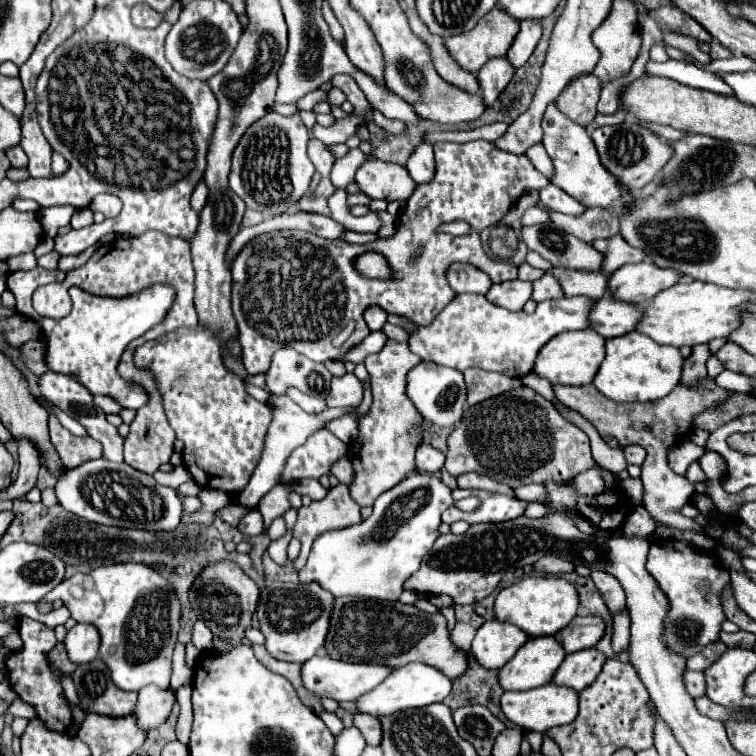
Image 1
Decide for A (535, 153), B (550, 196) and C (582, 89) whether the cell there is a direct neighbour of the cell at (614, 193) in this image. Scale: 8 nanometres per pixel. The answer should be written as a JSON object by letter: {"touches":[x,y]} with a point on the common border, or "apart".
{"A":{"touches":[550,159]},"B":{"touches":[568,194]},"C":{"touches":[568,117]}}

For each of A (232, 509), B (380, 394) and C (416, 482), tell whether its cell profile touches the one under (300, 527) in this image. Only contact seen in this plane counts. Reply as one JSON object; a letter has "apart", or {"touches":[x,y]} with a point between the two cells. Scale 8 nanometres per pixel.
{"A":"apart","B":{"touches":[352,497]},"C":{"touches":[323,533]}}

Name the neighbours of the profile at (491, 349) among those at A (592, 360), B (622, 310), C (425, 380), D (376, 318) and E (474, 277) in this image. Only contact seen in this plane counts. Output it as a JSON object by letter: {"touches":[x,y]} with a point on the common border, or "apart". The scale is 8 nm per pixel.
{"A":{"touches":[552,338]},"B":{"touches":[589,313]},"C":{"touches":[443,365]},"D":"apart","E":{"touches":[471,292]}}

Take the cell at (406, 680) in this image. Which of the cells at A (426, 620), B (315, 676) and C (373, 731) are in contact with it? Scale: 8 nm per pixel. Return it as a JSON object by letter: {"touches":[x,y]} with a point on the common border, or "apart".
{"A":{"touches":[428,665]},"B":{"touches":[376,686]},"C":{"touches":[368,713]}}

